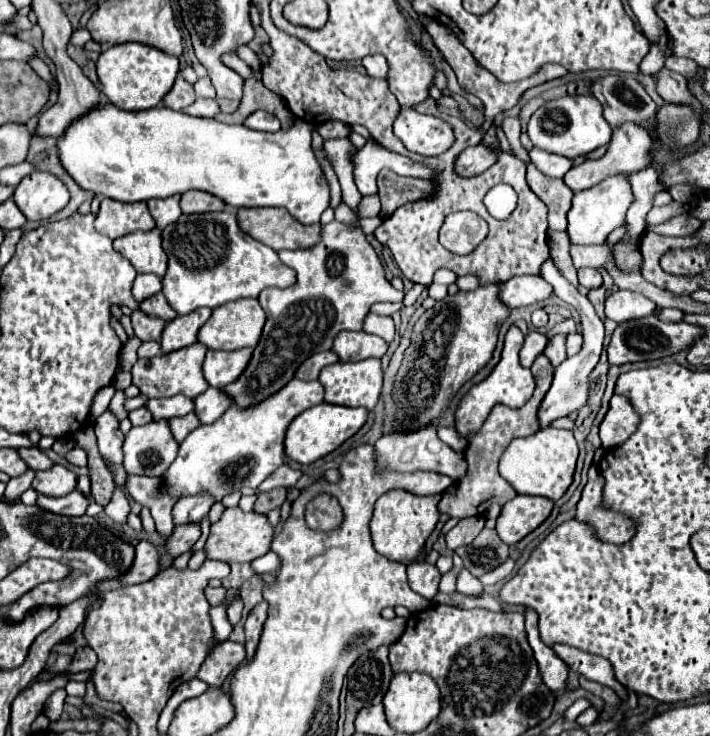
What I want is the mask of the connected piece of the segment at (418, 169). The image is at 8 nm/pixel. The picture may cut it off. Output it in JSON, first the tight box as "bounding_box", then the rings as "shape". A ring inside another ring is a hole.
{"bounding_box":[353,140,439,196],"shape":[[[367,140],[365,148],[355,152],[353,162],[355,162],[353,164],[355,166],[355,172],[353,172],[355,186],[363,196],[375,192],[375,178],[381,168],[389,168],[397,174],[407,174],[407,176],[415,176],[415,178],[423,178],[423,180],[435,180],[435,176],[439,176],[433,168],[429,168],[421,162],[413,162],[407,156],[389,152],[383,146],[379,146],[375,140]]]}

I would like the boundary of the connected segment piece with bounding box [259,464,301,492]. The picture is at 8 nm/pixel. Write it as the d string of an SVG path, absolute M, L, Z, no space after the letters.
M283 464L281 468L277 468L271 476L267 476L267 480L259 486L259 490L273 490L273 488L277 488L277 486L287 486L287 488L291 488L291 486L295 486L295 482L299 480L299 476L301 476L301 472L299 470L293 470L293 468L289 468L287 464Z

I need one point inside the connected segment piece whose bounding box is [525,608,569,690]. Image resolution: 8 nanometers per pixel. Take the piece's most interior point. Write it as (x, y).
(554, 671)

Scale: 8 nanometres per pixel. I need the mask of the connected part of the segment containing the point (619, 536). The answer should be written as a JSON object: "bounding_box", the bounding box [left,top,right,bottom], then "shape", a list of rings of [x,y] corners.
{"bounding_box":[575,466,635,544],"shape":[[[597,466],[589,468],[589,480],[583,488],[583,496],[577,504],[575,518],[579,522],[585,522],[595,530],[595,536],[601,538],[601,542],[609,544],[625,544],[635,534],[635,520],[627,518],[625,514],[619,514],[617,510],[607,510],[603,502],[603,486],[605,478],[597,470]]]}

